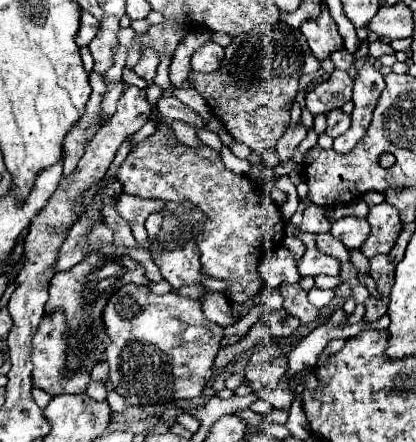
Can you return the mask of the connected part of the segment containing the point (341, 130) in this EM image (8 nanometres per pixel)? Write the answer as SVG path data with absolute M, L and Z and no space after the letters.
M341 108L329 110L325 116L327 116L327 128L325 128L325 134L327 134L327 136L337 138L337 136L341 136L341 134L345 134L345 132L349 130L351 116L345 114Z

